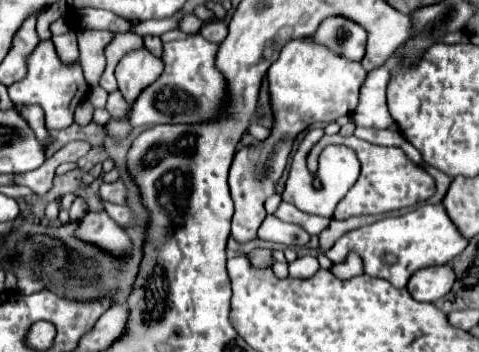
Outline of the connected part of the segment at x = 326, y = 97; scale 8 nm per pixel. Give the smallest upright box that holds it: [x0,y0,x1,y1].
[229,38,367,242]

